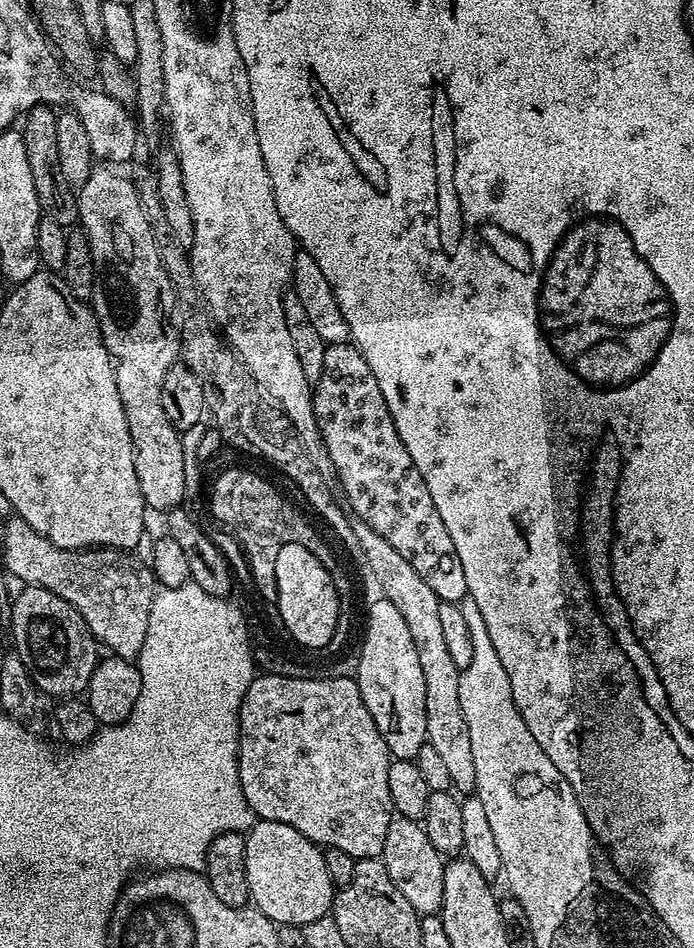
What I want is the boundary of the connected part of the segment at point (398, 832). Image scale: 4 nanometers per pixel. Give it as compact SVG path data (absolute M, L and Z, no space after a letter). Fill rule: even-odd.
M405 816L392 819L390 830L386 830L386 846L382 859L390 874L390 882L398 886L398 890L406 897L406 902L410 902L416 912L421 916L435 916L439 913L446 860L438 850L434 850L430 838L426 838L426 830L421 821Z

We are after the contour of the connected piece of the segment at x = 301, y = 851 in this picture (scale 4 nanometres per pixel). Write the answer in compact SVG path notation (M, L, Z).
M257 819L244 836L246 846L246 878L248 879L248 894L251 903L260 909L263 916L269 916L277 925L314 922L314 918L329 915L334 889L330 874L326 874L324 852L313 844L294 826L286 826L282 822Z

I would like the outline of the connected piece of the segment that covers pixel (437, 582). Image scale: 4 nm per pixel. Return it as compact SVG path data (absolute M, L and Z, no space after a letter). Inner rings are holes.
M345 342L325 347L322 374L314 381L312 401L335 483L340 483L351 515L378 530L414 566L414 571L441 602L459 604L468 596L462 562L434 507L434 498L430 498L430 490L426 490L426 482L422 482L422 474L414 466L414 458L410 458L406 446L402 446L402 438L398 438L386 398L378 390L378 381L370 374L370 366L366 366L355 344Z

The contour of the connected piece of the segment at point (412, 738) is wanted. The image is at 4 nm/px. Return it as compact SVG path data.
M383 598L371 601L364 620L364 641L360 644L358 670L354 677L362 702L374 718L389 753L398 760L415 760L426 743L426 681L418 663L418 649L410 639L410 629L394 602Z

